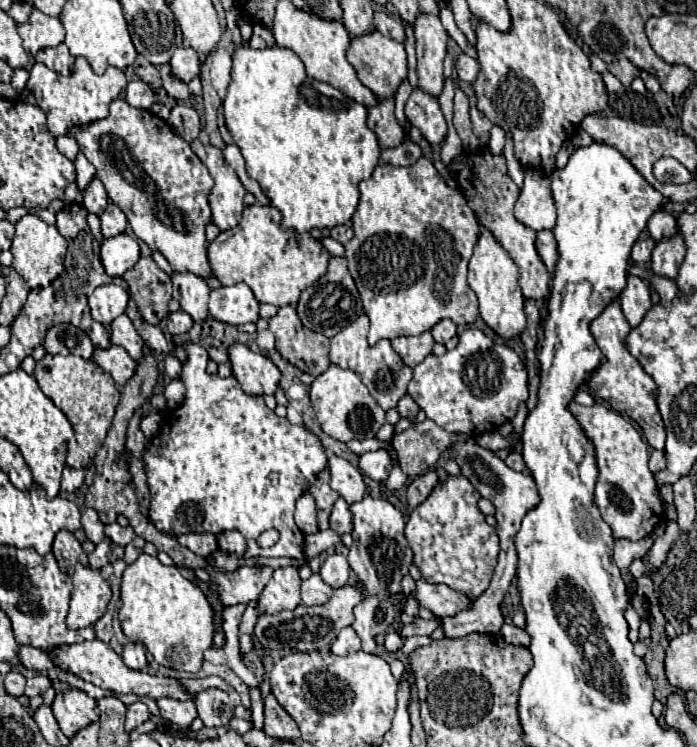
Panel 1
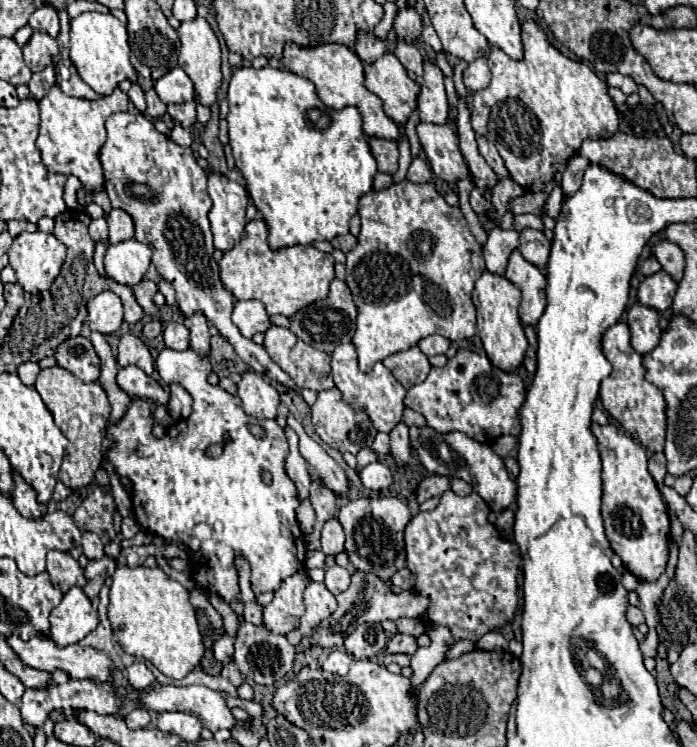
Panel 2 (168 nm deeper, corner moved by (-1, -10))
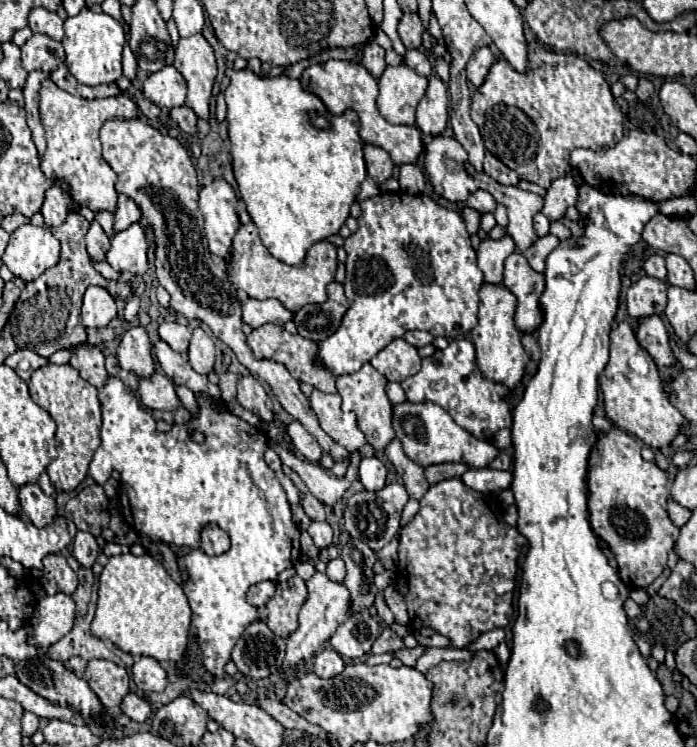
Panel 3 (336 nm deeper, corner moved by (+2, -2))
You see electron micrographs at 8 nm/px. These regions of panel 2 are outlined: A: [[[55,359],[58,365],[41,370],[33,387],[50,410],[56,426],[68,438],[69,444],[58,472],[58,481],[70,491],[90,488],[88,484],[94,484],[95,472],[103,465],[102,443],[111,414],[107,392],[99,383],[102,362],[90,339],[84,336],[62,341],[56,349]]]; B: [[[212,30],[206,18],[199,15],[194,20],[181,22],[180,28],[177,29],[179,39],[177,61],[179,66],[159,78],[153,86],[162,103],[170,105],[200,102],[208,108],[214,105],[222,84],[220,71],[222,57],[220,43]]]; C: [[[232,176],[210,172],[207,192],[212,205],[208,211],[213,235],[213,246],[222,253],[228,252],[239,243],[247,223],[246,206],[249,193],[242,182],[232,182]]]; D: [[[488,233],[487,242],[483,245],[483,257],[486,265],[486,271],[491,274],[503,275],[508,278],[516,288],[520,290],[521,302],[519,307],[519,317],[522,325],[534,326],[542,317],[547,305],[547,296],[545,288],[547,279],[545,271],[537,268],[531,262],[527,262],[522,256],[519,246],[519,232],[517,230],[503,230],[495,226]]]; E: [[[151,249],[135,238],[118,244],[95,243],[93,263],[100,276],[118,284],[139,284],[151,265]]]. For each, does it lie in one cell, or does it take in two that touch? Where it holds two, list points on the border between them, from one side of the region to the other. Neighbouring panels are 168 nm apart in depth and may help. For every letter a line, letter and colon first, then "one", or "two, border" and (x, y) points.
A: two, border (57, 366), (60, 365), (67, 369), (86, 383), (98, 382)
B: two, border (179, 65), (193, 85), (194, 101)
C: one
D: two, border (516, 249), (508, 258), (504, 274)
E: two, border (108, 245), (102, 258), (102, 263), (109, 278)

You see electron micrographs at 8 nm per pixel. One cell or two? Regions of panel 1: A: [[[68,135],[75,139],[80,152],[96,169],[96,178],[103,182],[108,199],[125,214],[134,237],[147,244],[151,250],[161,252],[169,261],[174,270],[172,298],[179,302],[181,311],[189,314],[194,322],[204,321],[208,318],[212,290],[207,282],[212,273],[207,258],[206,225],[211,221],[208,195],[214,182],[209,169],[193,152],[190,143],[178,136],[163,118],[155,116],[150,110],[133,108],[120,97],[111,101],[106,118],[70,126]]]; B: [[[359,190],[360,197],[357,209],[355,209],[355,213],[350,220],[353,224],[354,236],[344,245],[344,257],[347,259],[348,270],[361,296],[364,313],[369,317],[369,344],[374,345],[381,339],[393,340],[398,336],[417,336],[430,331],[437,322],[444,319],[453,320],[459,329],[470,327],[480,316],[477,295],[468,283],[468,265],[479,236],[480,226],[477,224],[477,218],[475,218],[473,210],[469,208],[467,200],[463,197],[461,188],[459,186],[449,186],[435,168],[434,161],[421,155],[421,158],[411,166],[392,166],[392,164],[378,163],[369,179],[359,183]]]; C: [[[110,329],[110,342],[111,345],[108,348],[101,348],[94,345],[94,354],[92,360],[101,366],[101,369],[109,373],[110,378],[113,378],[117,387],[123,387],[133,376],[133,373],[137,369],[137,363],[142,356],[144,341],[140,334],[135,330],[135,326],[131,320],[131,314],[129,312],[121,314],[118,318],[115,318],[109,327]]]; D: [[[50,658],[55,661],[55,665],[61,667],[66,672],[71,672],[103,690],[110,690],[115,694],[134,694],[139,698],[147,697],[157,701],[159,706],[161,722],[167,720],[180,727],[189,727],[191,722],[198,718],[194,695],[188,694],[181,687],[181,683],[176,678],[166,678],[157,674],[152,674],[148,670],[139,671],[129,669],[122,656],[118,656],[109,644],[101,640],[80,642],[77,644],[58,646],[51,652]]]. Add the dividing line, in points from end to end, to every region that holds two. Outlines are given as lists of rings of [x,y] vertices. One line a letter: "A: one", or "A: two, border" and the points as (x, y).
A: two, border (174, 271), (188, 271), (201, 275), (206, 279)
B: one
C: two, border (111, 345), (120, 345), (137, 361)
D: two, border (155, 700), (164, 696), (193, 700)

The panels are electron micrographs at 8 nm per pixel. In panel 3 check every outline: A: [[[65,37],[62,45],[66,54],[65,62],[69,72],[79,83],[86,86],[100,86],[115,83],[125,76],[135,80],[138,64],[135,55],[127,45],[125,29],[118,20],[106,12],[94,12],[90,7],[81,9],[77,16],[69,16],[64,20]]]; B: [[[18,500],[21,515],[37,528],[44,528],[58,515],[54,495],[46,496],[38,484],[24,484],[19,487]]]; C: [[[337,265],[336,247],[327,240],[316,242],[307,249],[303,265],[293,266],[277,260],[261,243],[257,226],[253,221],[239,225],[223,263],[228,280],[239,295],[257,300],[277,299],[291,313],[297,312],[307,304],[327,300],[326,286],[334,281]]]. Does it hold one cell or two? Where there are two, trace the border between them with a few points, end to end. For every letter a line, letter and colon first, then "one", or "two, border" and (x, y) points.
A: two, border (126, 43), (123, 46), (121, 55), (122, 74)
B: one
C: one

